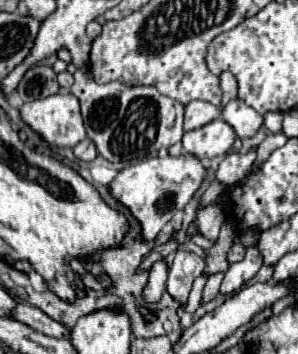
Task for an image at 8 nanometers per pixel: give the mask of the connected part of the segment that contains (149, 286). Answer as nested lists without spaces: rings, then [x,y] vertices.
[[[157,260],[151,270],[149,270],[149,280],[143,288],[143,300],[145,302],[159,302],[163,292],[165,292],[165,286],[167,286],[167,272],[169,272],[169,266],[165,260]]]

